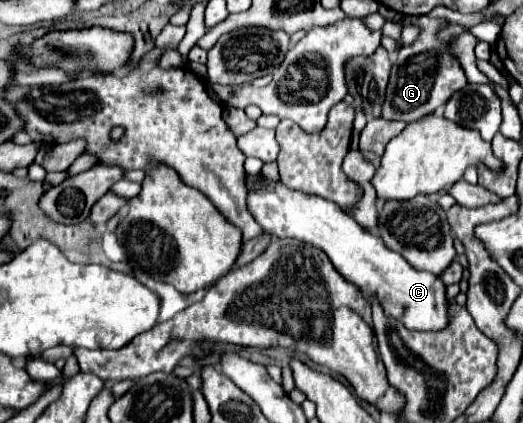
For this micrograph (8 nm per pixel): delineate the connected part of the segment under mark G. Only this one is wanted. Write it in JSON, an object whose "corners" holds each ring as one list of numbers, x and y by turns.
{"corners":[[429,16,415,18,415,24,421,28,417,40,413,44,401,46,399,58,393,64,393,72,389,76,389,84,385,90,385,104,381,106,381,118,385,120,405,120,407,124,435,112,441,104,445,104,457,90,461,90,467,80,465,72,461,72,461,64,449,56,449,40,439,40,439,32,447,26,445,20,433,20]]}

